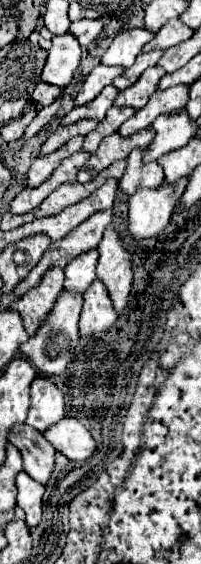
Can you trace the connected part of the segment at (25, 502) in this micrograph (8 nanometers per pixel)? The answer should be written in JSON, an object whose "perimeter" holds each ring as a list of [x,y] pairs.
{"perimeter":[[[20,471],[16,475],[16,505],[26,513],[26,525],[32,529],[40,523],[42,517],[42,495],[44,495],[44,485],[34,481],[28,473]]]}

